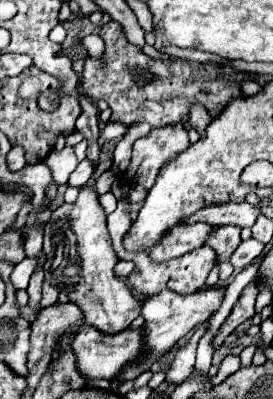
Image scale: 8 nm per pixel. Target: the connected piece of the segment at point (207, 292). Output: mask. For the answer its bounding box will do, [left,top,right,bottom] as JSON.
[117,289,225,381]

